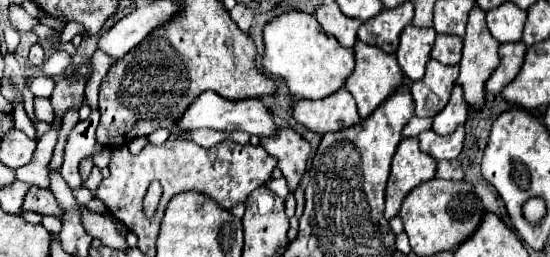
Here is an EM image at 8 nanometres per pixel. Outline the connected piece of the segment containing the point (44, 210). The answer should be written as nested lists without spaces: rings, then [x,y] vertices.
[[[32,186],[24,198],[24,204],[22,204],[22,210],[24,212],[38,212],[38,214],[54,214],[54,216],[60,216],[60,208],[56,206],[56,198],[52,198],[52,192],[50,190],[44,190],[44,188],[38,188],[38,186]]]

